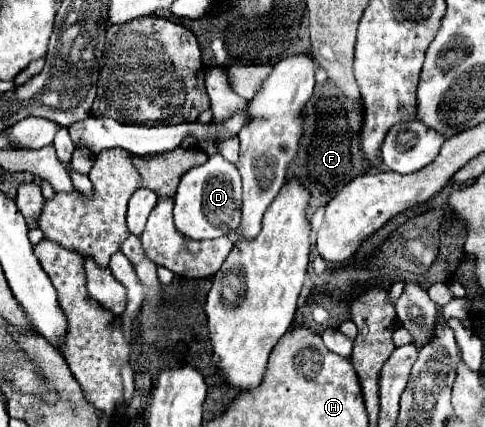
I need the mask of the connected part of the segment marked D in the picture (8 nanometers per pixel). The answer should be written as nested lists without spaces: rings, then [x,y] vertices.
[[[214,154],[208,158],[206,164],[196,166],[182,176],[178,192],[174,196],[174,224],[182,236],[192,240],[220,238],[224,234],[232,234],[240,224],[240,202],[242,184],[236,166],[224,160],[220,154]]]

